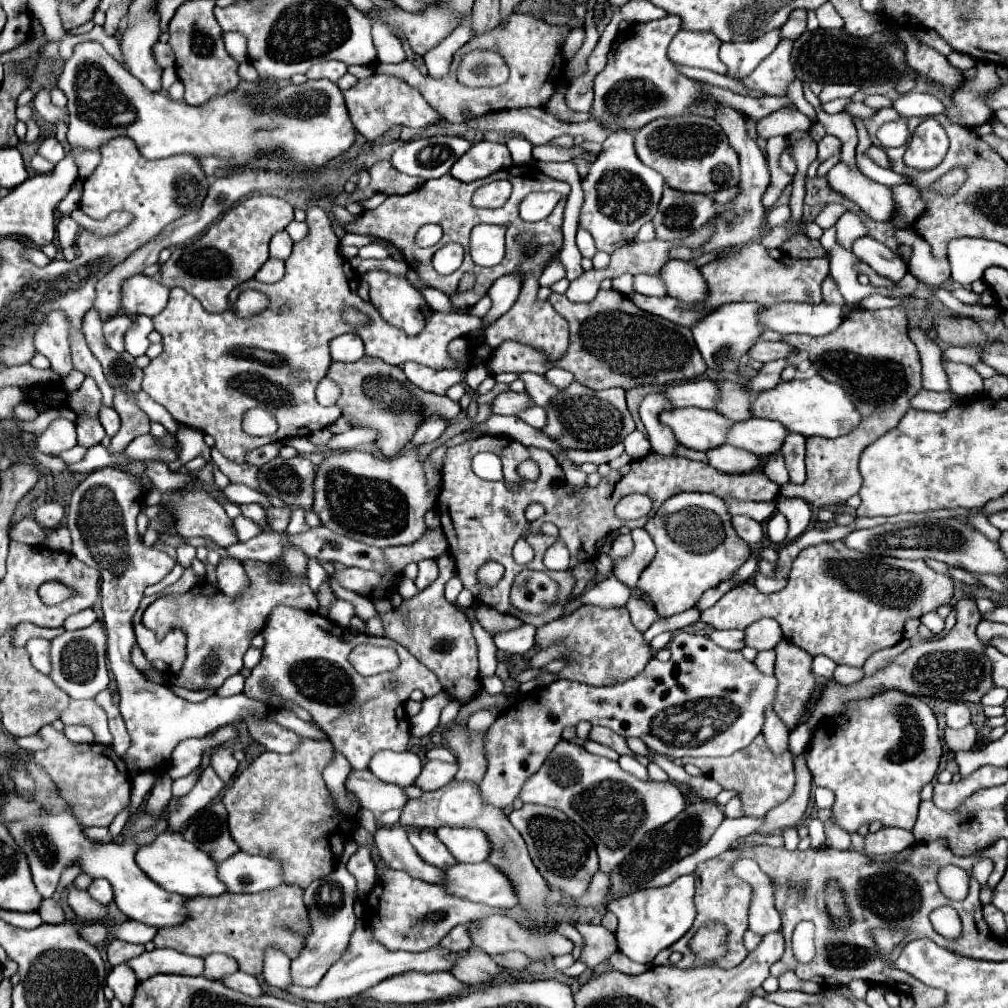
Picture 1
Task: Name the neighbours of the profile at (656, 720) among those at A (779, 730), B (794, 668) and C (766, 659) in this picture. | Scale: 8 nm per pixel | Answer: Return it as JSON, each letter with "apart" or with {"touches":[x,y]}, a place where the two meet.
{"A":{"touches":[764,717]},"B":{"touches":[774,689]},"C":{"touches":[760,671]}}

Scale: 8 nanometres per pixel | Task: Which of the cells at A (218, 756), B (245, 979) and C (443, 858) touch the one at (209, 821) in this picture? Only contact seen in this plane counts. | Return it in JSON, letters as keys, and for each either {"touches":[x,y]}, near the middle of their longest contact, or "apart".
{"A":"apart","B":"apart","C":"apart"}

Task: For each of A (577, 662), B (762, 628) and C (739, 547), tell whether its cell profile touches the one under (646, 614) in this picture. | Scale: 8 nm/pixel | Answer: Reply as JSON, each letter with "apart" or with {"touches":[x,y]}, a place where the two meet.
{"A":{"touches":[631,620]},"B":"apart","C":{"touches":[649,601]}}

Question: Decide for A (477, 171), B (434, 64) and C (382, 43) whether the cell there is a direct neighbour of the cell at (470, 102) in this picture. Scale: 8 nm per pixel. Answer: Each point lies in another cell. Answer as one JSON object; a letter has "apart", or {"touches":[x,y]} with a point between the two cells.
{"A":"apart","B":{"touches":[451,63]},"C":{"touches":[391,63]}}

